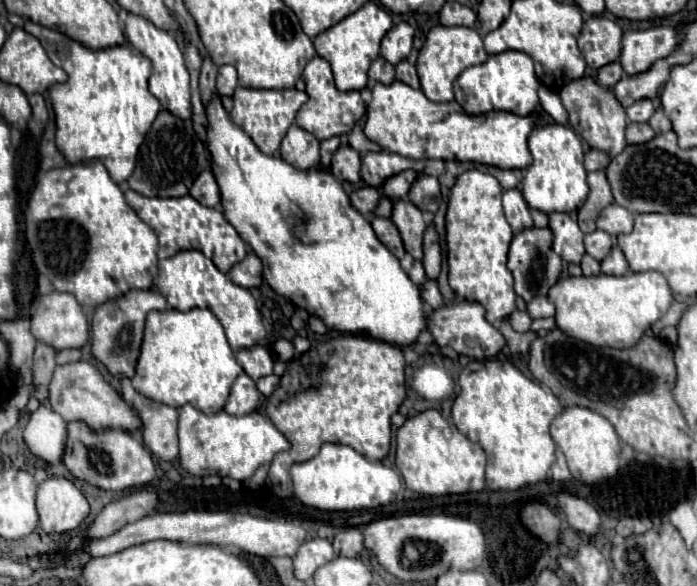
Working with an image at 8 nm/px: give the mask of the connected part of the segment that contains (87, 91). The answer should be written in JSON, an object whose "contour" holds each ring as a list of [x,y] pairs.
{"contour":[[[31,20],[25,22],[23,30],[37,36],[51,62],[67,72],[67,82],[55,84],[49,90],[57,122],[57,150],[69,164],[99,158],[117,184],[125,182],[135,170],[139,146],[161,110],[159,100],[147,88],[151,62],[141,54],[133,54],[127,44],[89,50],[61,32],[43,28]]]}

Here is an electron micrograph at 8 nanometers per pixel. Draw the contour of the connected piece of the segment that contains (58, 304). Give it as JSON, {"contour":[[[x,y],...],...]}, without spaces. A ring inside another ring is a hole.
{"contour":[[[51,292],[51,294],[41,296],[29,322],[31,322],[31,334],[39,342],[53,346],[57,352],[65,350],[65,348],[81,348],[89,342],[89,324],[73,294]]]}

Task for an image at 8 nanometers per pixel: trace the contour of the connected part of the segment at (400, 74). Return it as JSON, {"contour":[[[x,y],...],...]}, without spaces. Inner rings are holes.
{"contour":[[[401,60],[397,66],[395,66],[395,78],[409,84],[411,88],[419,88],[419,76],[417,76],[417,70],[413,64],[409,64],[407,60]]]}

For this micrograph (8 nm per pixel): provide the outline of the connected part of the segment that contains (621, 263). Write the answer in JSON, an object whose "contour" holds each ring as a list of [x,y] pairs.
{"contour":[[[613,244],[607,258],[601,262],[601,272],[611,274],[611,276],[623,276],[623,274],[629,272],[627,260],[625,260],[625,256],[623,256],[623,252],[621,252],[621,248],[617,244]]]}

